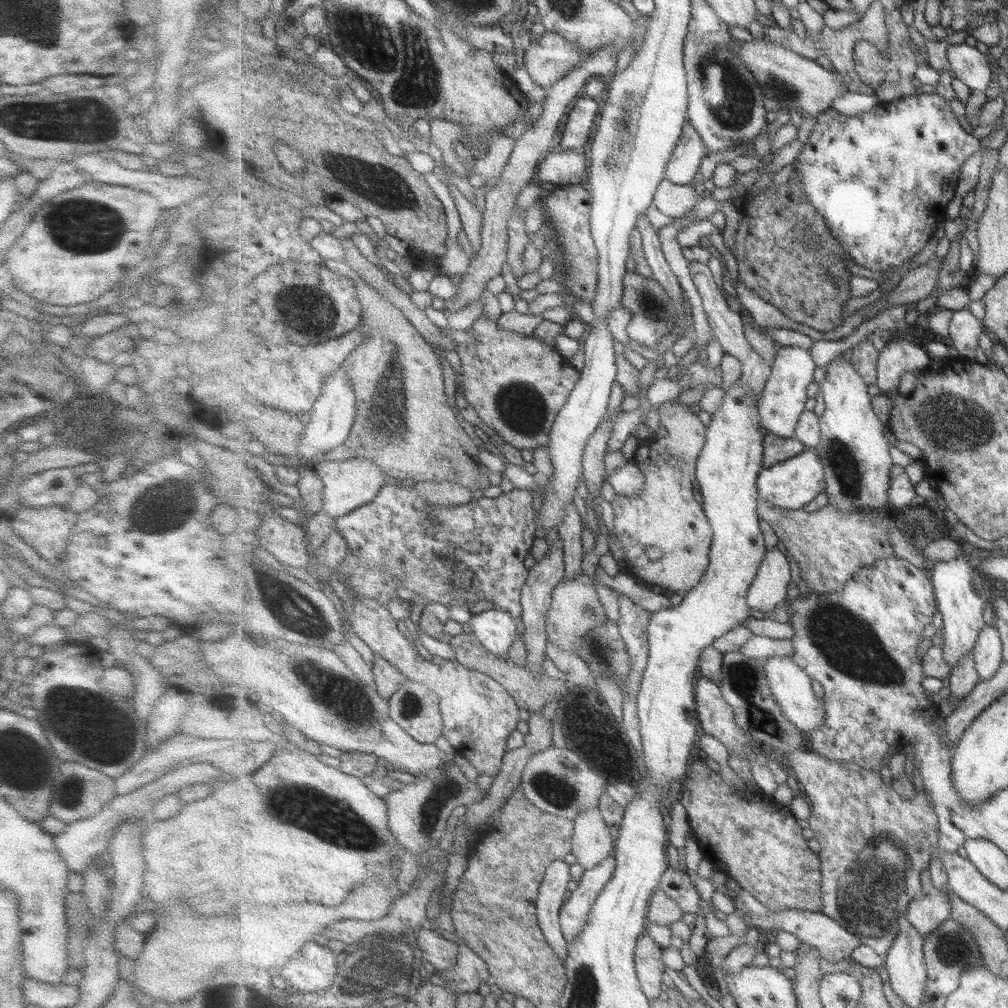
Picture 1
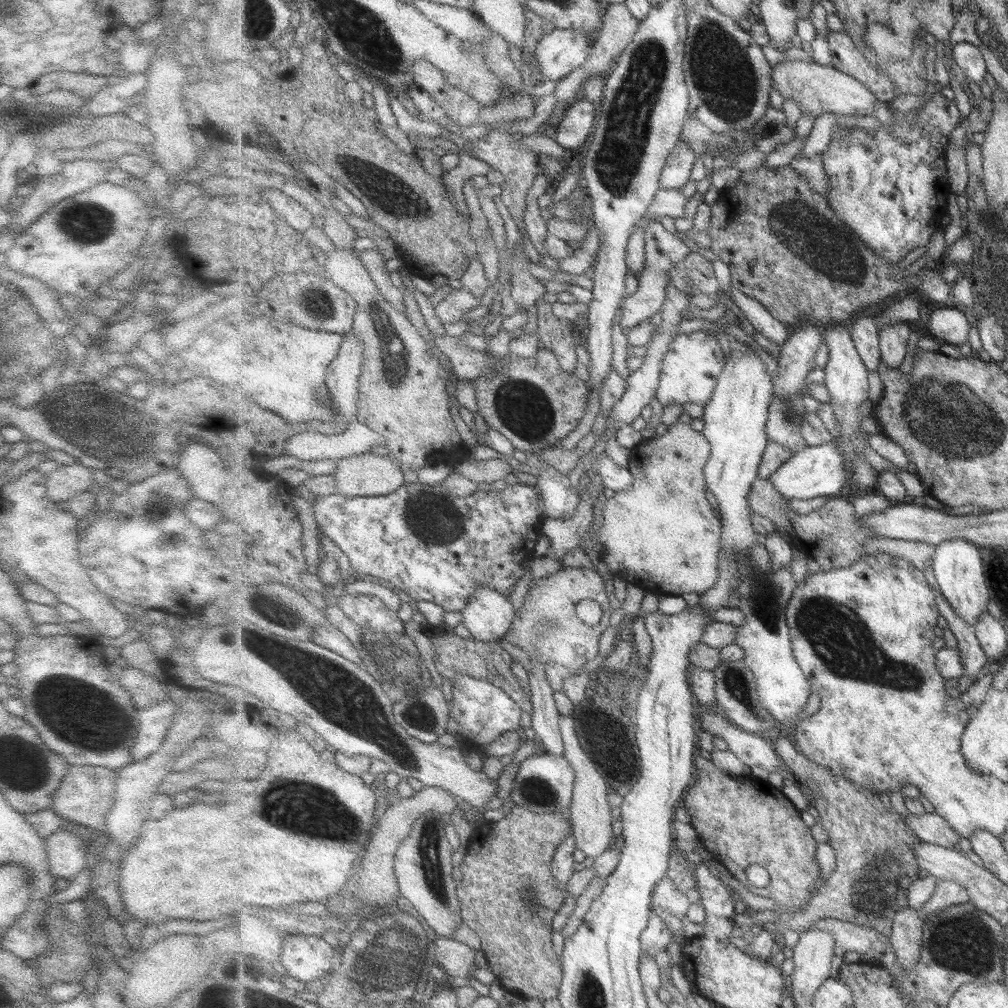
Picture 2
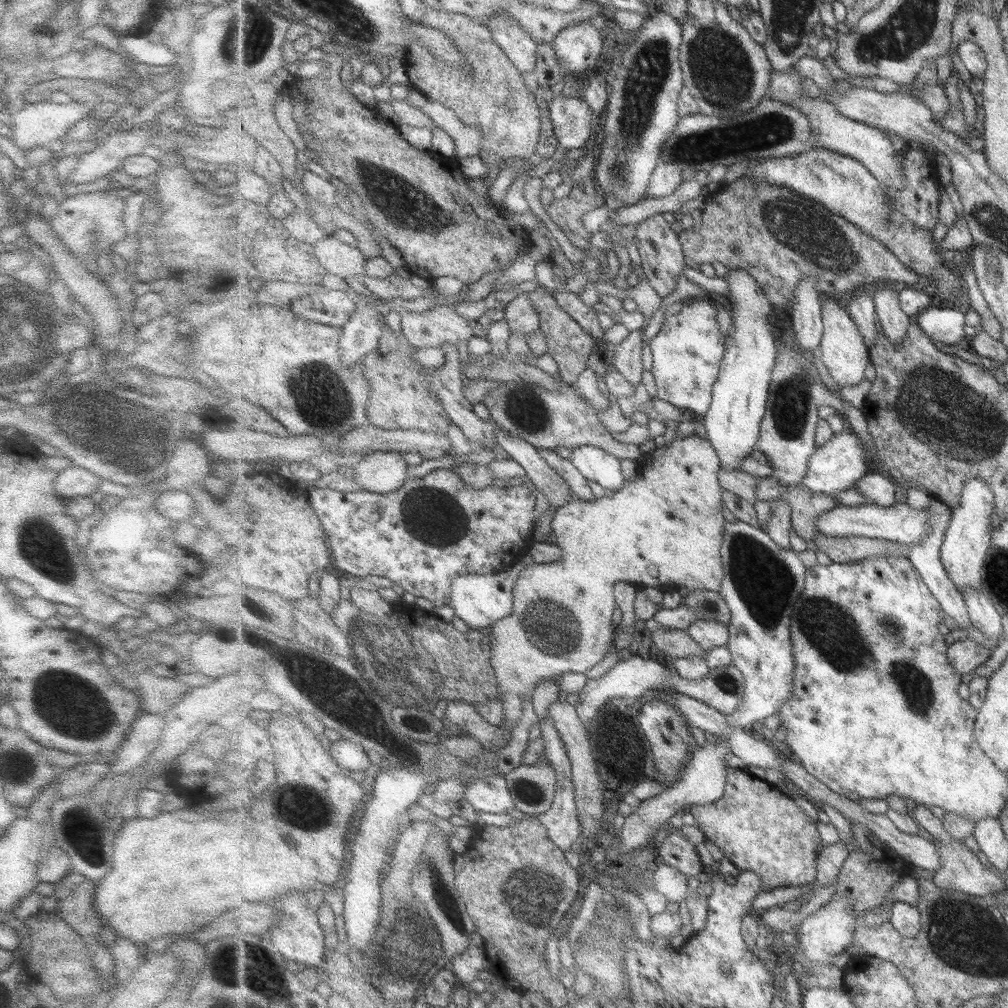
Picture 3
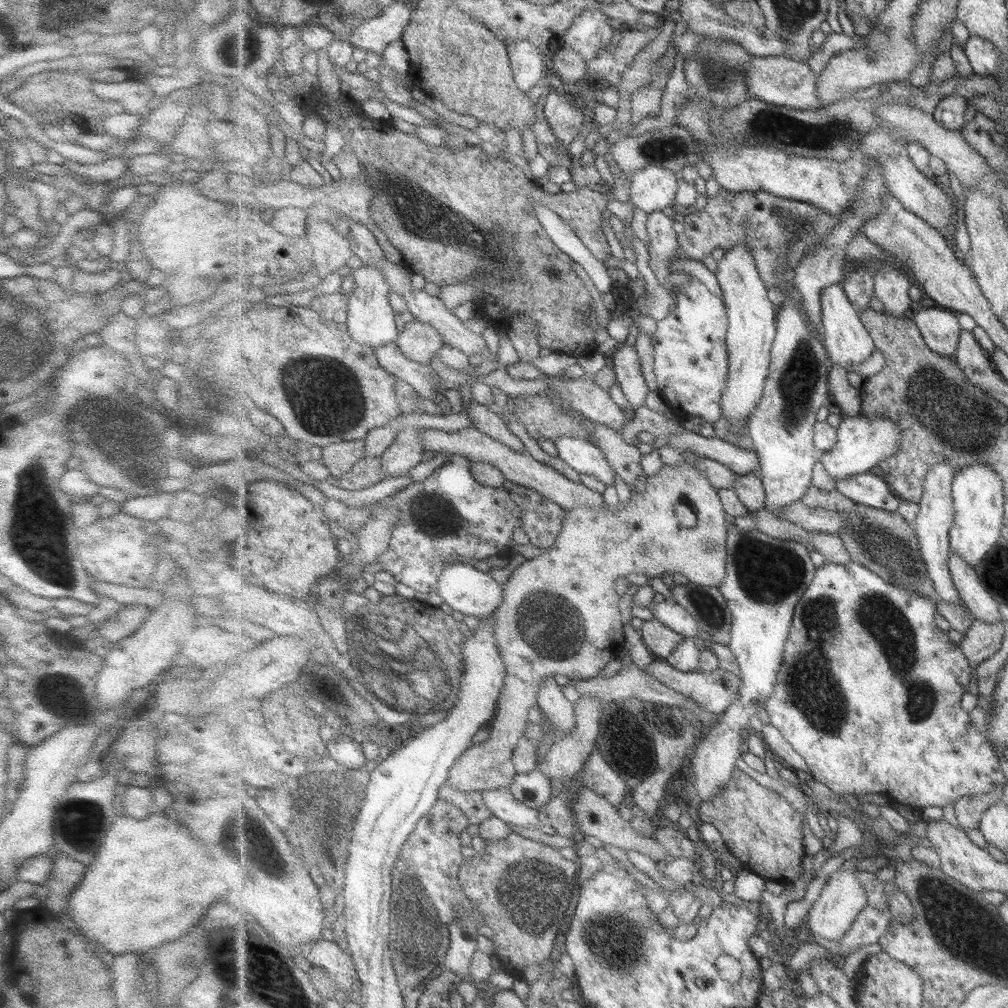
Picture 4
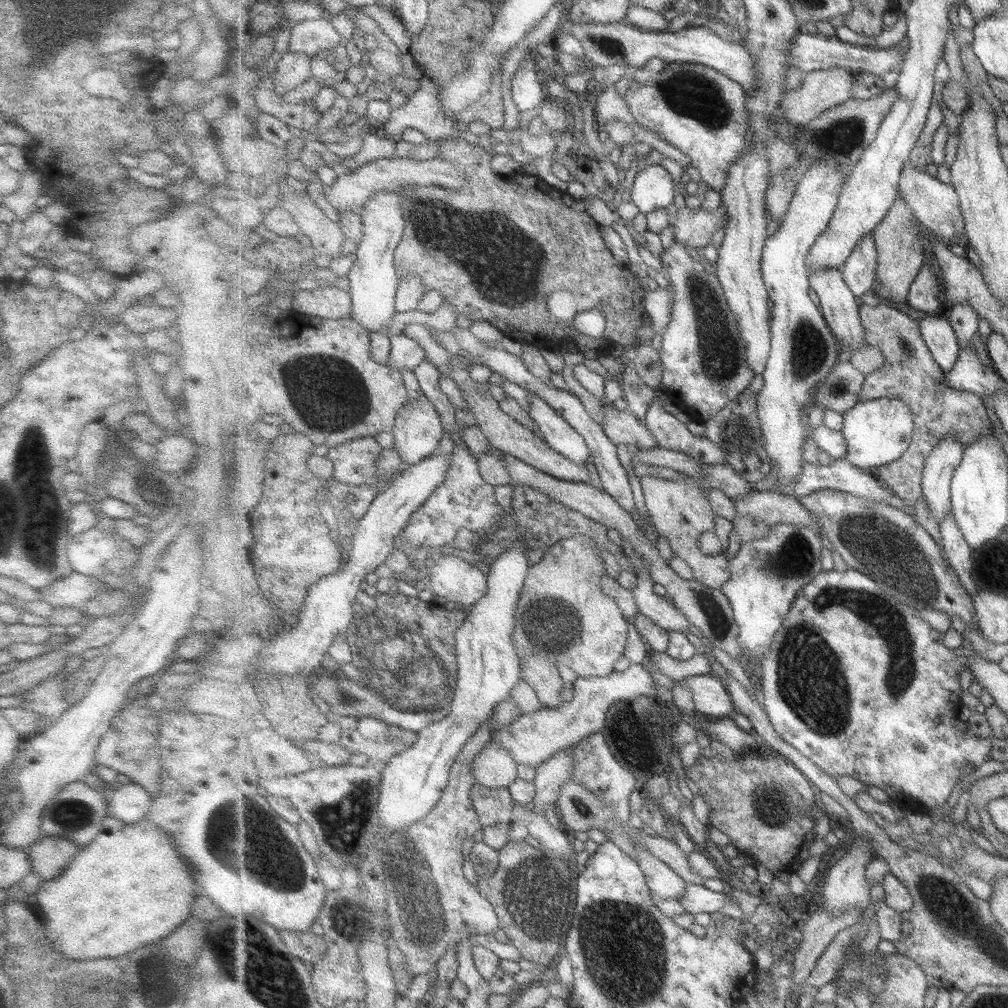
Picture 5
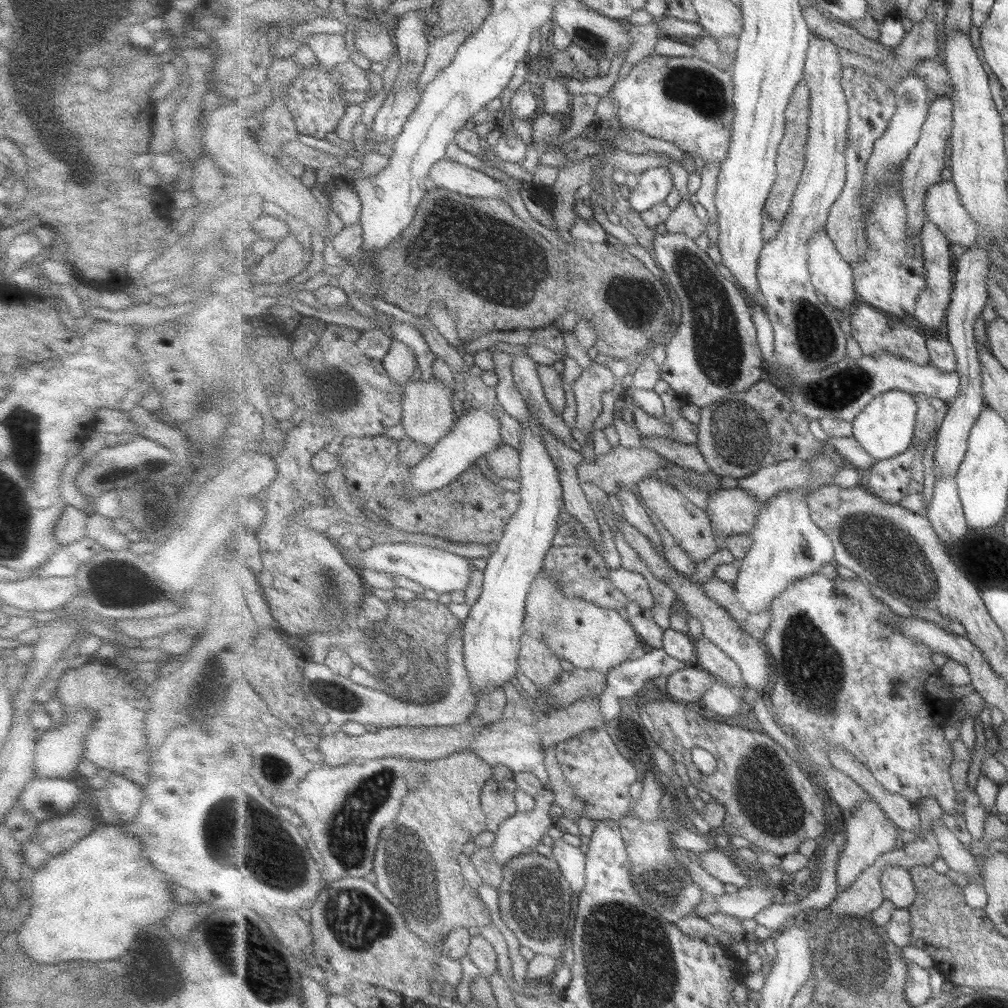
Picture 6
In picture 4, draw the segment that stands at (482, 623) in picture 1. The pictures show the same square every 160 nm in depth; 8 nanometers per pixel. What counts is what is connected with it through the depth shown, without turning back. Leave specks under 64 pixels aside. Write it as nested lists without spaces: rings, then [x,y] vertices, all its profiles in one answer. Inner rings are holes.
[[[455,563],[444,568],[437,593],[451,609],[481,618],[493,614],[503,603],[504,585],[492,578],[483,566]]]

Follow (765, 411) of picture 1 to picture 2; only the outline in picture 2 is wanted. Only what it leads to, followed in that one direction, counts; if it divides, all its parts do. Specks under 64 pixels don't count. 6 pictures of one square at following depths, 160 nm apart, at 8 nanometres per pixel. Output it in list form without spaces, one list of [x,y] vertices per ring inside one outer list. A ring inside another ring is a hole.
[[[813,321],[803,322],[793,327],[790,337],[776,359],[779,370],[774,376],[774,394],[782,399],[794,397],[801,392],[803,380],[815,370],[815,354],[820,351],[824,343],[824,329]]]

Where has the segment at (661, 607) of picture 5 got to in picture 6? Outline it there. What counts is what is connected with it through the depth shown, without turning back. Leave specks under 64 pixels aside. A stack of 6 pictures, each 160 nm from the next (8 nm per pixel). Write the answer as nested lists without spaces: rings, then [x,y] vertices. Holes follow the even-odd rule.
[[[618,567],[609,570],[608,576],[617,588],[627,595],[629,601],[639,603],[643,608],[652,610],[655,600],[643,574]]]

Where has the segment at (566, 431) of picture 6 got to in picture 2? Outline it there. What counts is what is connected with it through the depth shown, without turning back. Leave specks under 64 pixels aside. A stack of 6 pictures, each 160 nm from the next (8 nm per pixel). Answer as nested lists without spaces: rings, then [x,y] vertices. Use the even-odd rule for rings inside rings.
[[[586,454],[582,456],[582,463],[585,472],[589,470],[596,472],[601,477],[603,486],[615,493],[620,494],[633,484],[635,474],[631,469],[615,464],[609,456],[601,455],[594,459]]]

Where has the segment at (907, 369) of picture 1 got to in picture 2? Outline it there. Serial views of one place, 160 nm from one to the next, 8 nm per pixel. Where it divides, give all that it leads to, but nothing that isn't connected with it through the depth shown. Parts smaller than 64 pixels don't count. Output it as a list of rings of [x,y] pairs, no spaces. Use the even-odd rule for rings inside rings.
[[[899,321],[880,328],[880,352],[882,363],[887,368],[899,370],[907,356],[907,346],[913,331]]]

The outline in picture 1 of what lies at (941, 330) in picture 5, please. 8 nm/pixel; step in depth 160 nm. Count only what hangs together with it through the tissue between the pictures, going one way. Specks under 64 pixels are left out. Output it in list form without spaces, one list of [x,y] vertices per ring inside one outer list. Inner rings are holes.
[[[969,309],[954,311],[950,322],[949,343],[955,347],[959,358],[975,361],[983,320],[975,318]]]

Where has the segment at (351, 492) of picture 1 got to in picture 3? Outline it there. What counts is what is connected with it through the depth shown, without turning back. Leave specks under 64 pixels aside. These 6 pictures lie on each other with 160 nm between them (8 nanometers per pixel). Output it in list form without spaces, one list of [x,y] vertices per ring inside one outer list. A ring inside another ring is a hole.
[[[371,452],[354,468],[358,483],[365,491],[374,493],[396,491],[410,478],[409,465],[400,452]]]

